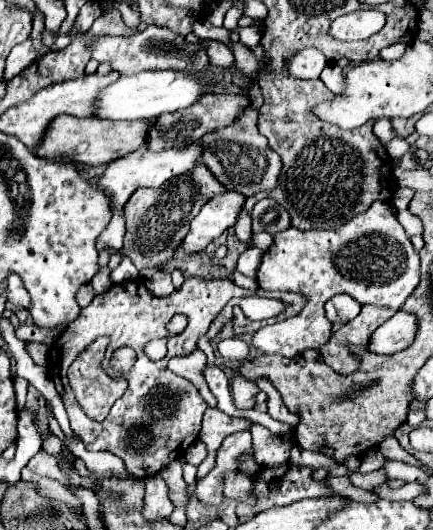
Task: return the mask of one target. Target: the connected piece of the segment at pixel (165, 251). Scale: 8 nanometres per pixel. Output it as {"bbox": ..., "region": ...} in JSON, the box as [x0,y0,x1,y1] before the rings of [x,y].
{"bbox":[121,165,227,269],"region":[[[195,165],[191,173],[173,177],[171,181],[163,183],[157,189],[137,189],[125,205],[125,213],[129,213],[129,221],[125,225],[127,235],[121,253],[129,255],[129,259],[135,263],[137,269],[147,269],[147,267],[163,269],[165,263],[173,259],[175,249],[183,243],[193,217],[197,217],[201,207],[211,197],[225,191],[227,189],[223,189],[223,185],[215,181],[215,177],[205,165]]]}

